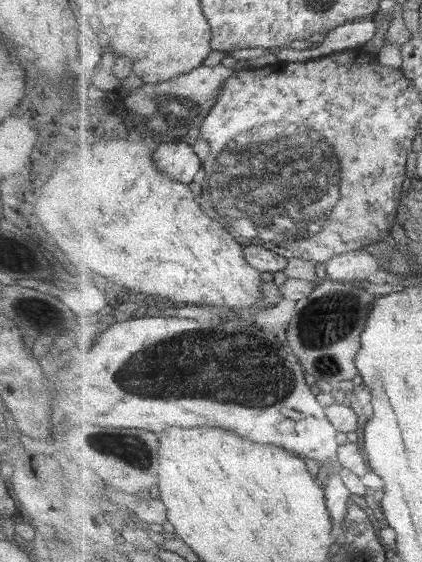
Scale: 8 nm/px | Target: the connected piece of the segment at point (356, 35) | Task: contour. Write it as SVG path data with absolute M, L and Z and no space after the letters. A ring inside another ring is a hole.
M372 17L360 19L337 27L324 35L324 39L308 49L283 49L278 52L277 61L296 63L310 61L336 52L363 46L376 35L376 23Z

